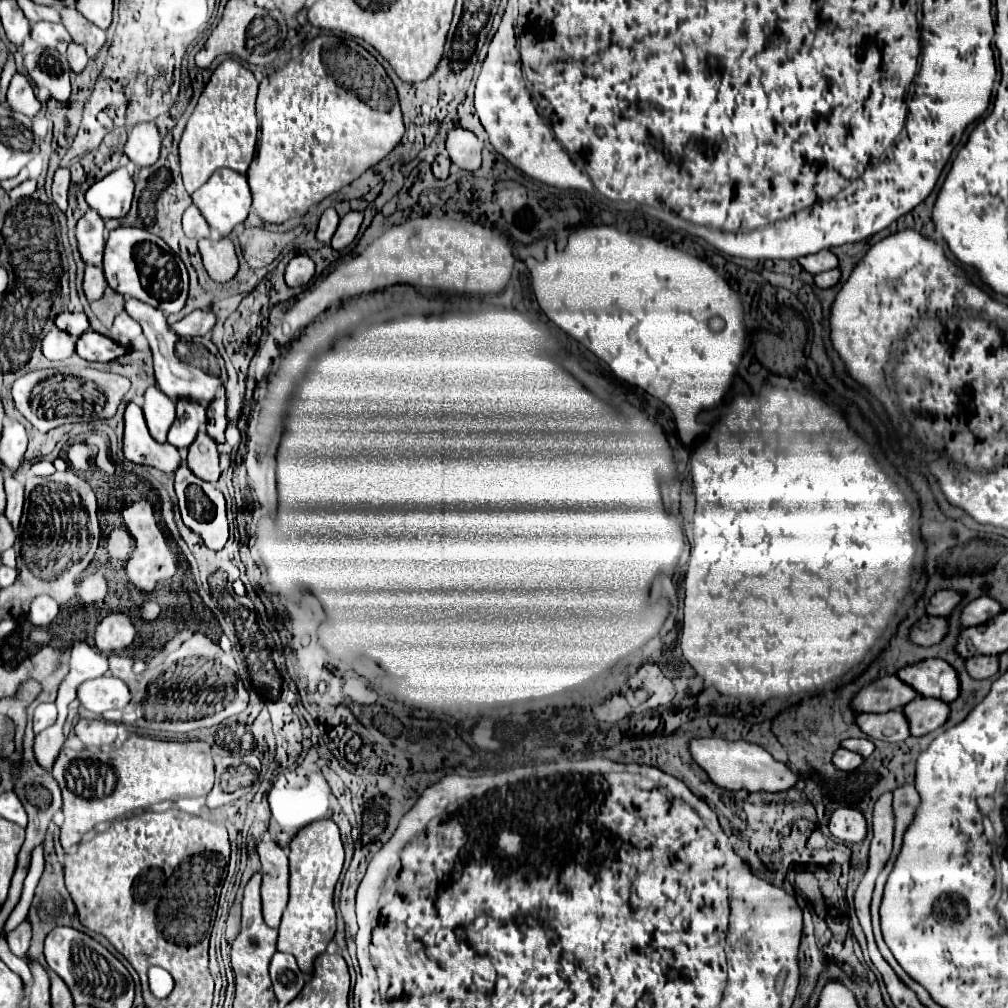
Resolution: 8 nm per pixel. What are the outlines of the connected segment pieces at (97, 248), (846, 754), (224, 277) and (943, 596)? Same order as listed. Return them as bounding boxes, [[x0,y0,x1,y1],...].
[[76,211,104,267],[832,749,862,771],[198,237,238,283],[926,589,960,617]]

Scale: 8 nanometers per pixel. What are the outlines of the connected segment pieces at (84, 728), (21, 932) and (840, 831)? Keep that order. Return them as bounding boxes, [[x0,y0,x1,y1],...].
[[74,719,118,747],[6,921,32,955],[830,807,866,843]]

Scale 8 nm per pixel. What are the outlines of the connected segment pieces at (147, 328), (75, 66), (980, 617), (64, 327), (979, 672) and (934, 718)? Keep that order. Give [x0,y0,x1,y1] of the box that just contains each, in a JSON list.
[[124,297,226,407],[66,41,88,73],[960,597,1002,627],[54,311,88,335],[966,657,998,679],[902,697,950,737]]

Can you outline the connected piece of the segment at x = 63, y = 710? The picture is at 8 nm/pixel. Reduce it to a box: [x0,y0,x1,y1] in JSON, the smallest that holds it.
[34,701,70,771]

